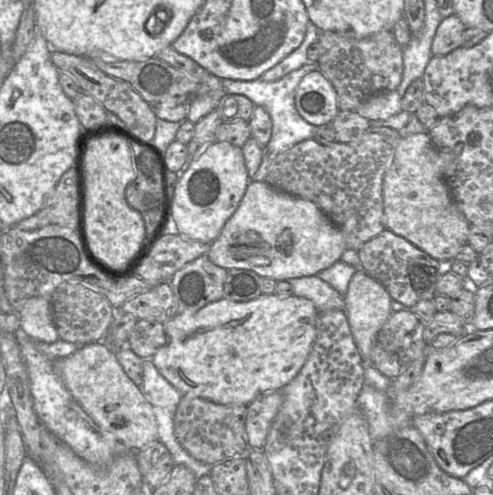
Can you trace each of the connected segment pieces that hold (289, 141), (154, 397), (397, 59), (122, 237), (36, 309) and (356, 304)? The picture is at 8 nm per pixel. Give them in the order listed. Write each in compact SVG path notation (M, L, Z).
M302 66L281 79L266 82L261 79L244 81L221 79L221 87L225 94L240 94L249 98L256 106L261 106L270 115L272 121L271 138L266 146L262 148L262 159L257 172L251 177L252 181L264 181L271 162L282 152L290 149L295 144L313 138L317 126L304 120L295 106L295 95L301 79L311 71L317 70L313 66Z
M151 358L144 359L143 382L139 388L155 414L158 440L168 449L175 465L188 467L196 479L209 475L212 466L192 457L175 436L174 417L183 394L159 373Z
M319 30L318 40L321 44L318 68L335 88L340 111L356 111L371 96L396 90L401 83L403 48L392 30L384 30L360 40Z
M103 130L88 136L83 157L86 183L86 233L92 252L113 268L122 268L145 236L142 215L126 201L125 189L136 179L131 142L122 134Z
M36 296L30 298L19 312L20 328L31 339L52 343L58 341L59 334L54 323L50 297Z
M359 269L351 278L345 295L345 312L348 317L350 330L364 363L370 363L370 354L378 332L392 314L392 298L385 287L370 277L364 270Z

